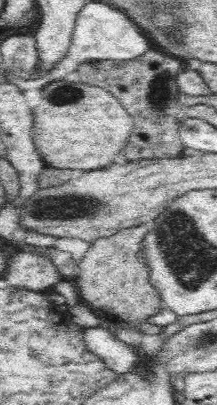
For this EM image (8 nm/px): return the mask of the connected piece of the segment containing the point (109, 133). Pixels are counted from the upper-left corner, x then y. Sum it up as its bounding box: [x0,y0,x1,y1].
[31,80,134,171]

